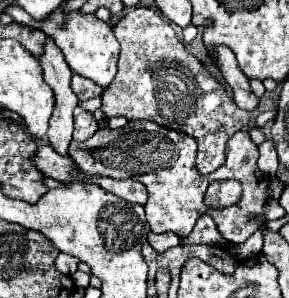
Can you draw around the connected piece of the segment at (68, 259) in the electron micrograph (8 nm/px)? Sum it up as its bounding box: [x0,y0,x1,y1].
[55,253,79,275]

